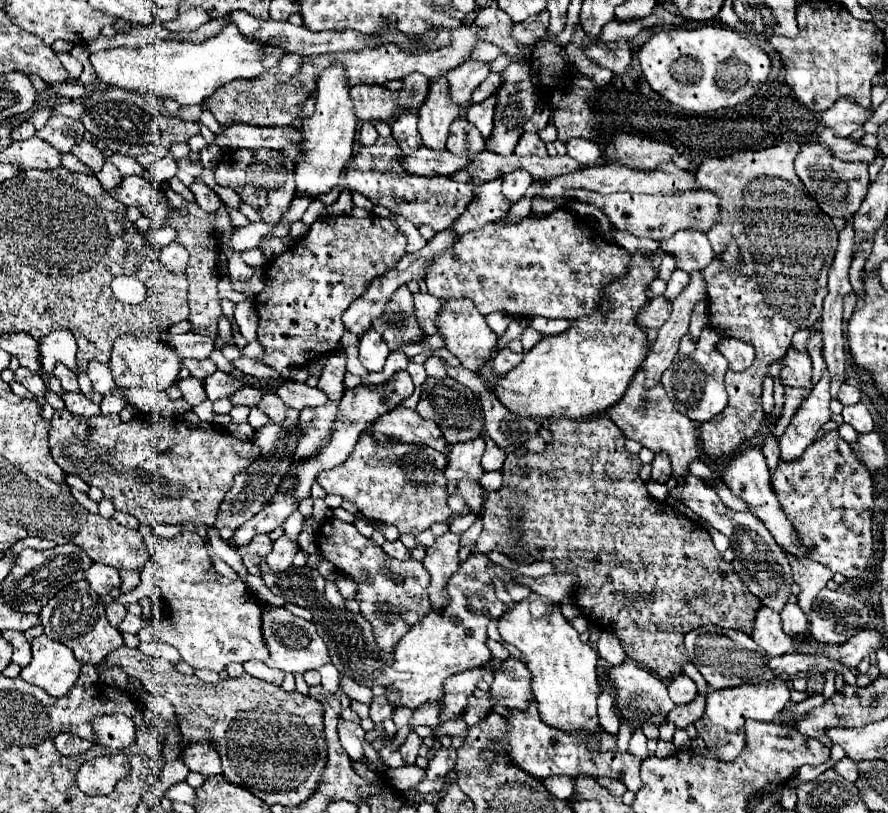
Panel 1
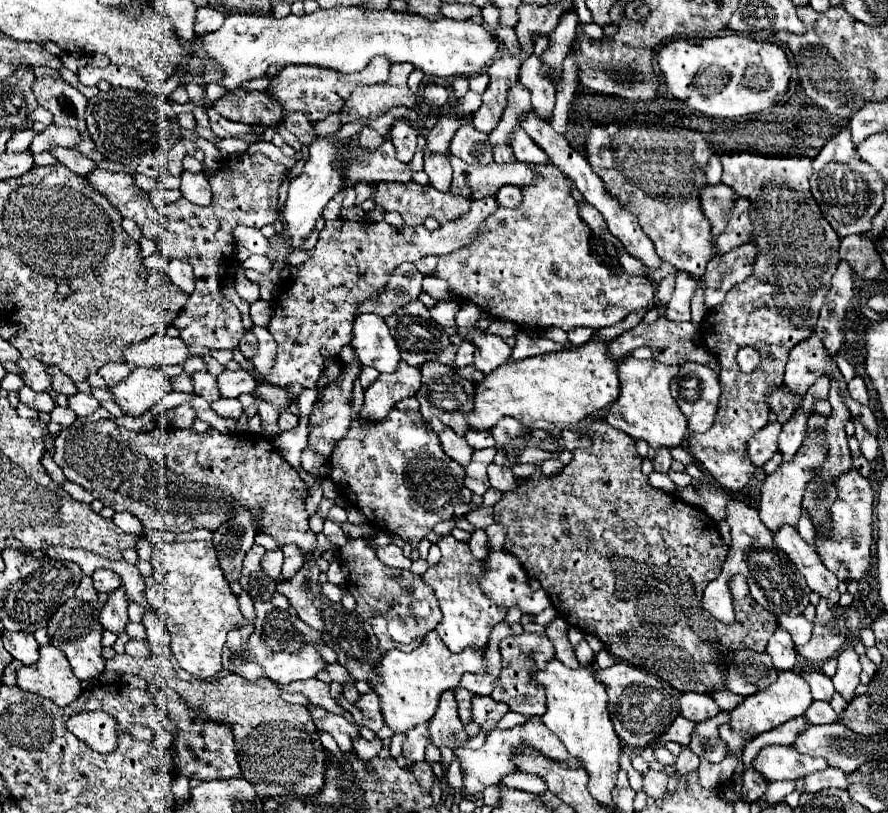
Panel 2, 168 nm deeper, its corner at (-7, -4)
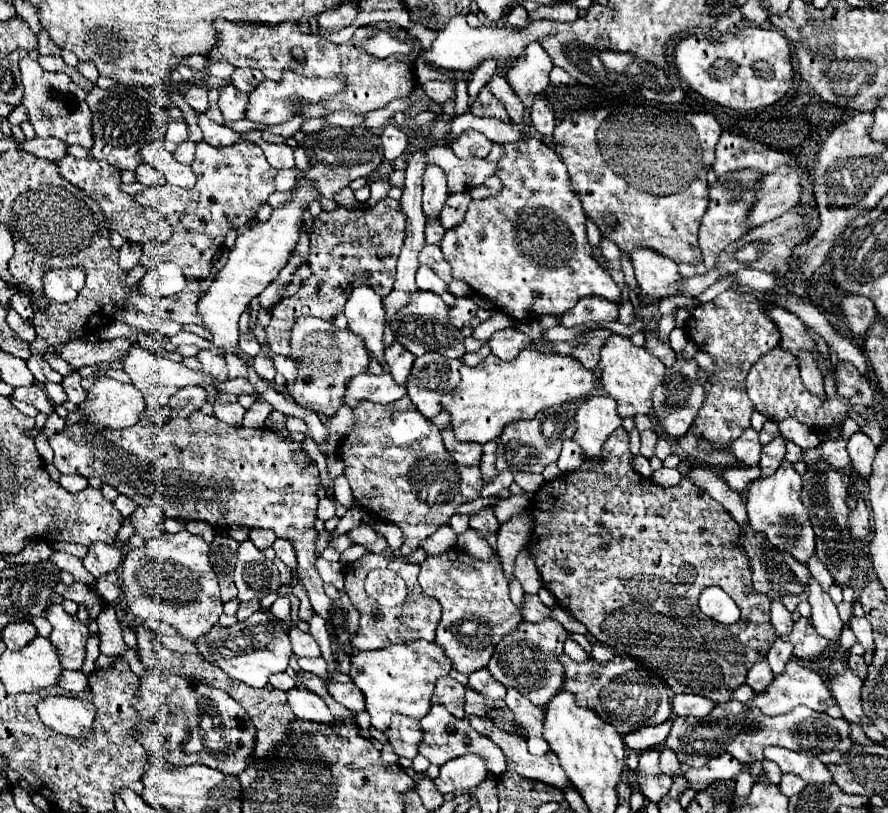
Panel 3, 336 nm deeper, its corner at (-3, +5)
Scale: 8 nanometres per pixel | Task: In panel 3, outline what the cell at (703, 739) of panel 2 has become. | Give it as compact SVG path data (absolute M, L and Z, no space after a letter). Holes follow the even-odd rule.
M728 701L728 703L718 703L710 715L706 715L706 719L686 719L686 717L676 717L670 729L670 735L664 743L666 749L674 751L680 763L686 763L690 767L704 767L710 759L720 757L724 753L732 755L734 759L738 759L740 763L752 763L752 761L762 761L764 759L764 749L774 745L774 747L784 747L790 751L798 751L798 753L808 753L818 757L824 765L828 763L838 763L838 759L854 745L852 739L848 737L848 723L844 719L832 719L828 713L818 713L818 711L810 711L808 707L796 707L792 713L786 715L778 715L778 717L768 717L762 715L756 707L750 707L746 703L740 701Z

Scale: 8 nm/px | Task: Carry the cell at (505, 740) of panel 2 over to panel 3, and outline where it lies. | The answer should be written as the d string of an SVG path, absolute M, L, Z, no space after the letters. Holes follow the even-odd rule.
M462 755L458 759L452 759L450 763L444 763L434 783L436 789L446 795L478 787L484 781L484 775L488 775L488 771L482 759L478 759L478 755Z

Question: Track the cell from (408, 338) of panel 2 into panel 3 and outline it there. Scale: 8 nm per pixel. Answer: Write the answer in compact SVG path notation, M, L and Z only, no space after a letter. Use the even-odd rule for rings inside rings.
M416 291L414 295L410 295L410 305L402 307L394 321L392 321L392 331L396 335L396 341L400 341L414 357L420 357L428 351L438 351L444 357L452 357L452 359L460 359L466 349L464 349L464 335L460 329L456 329L450 319L448 319L448 311L450 307L434 293L428 291Z

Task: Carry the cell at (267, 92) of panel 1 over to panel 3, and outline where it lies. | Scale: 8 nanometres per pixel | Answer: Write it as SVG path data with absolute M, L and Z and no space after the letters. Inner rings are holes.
M228 85L228 87L220 89L218 107L220 107L224 119L230 119L230 121L244 119L246 103L248 103L248 93L238 91L234 85Z

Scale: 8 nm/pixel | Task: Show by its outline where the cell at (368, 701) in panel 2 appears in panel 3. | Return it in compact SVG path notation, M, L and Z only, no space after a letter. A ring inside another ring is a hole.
M328 683L328 693L346 709L350 709L352 713L362 713L364 711L364 699L362 693L358 691L358 687L354 687L354 683Z

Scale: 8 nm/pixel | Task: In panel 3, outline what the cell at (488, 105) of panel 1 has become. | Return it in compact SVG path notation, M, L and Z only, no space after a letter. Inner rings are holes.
M488 87L478 93L476 101L470 105L470 111L476 117L496 117L496 119L502 119L502 121L510 121L506 109L502 107L502 103L498 99L494 99L494 95L490 95Z

